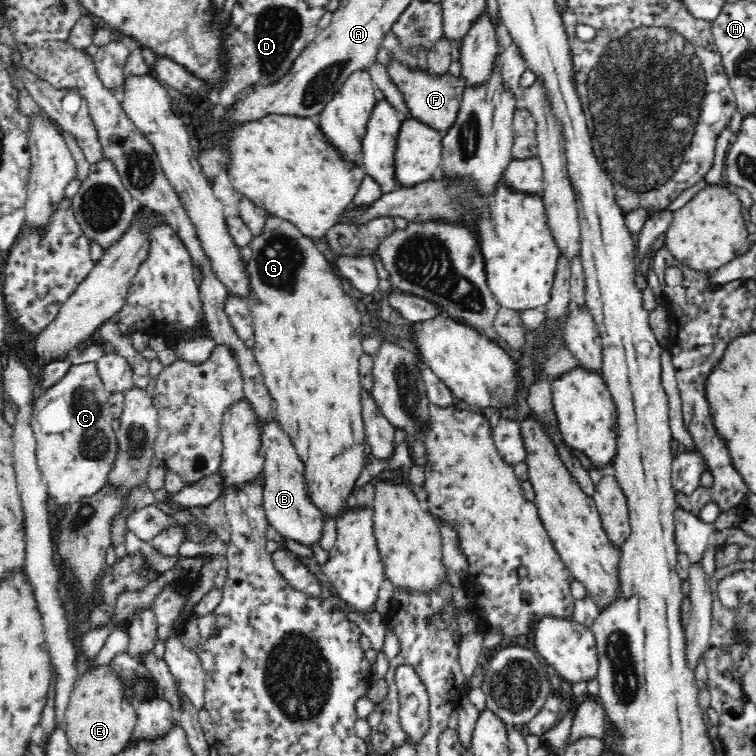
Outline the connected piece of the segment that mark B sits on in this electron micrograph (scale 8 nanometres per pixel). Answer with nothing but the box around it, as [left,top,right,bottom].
[260,421,324,546]

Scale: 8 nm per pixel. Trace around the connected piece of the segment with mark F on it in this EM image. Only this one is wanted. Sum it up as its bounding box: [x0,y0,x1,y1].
[386,54,466,130]

